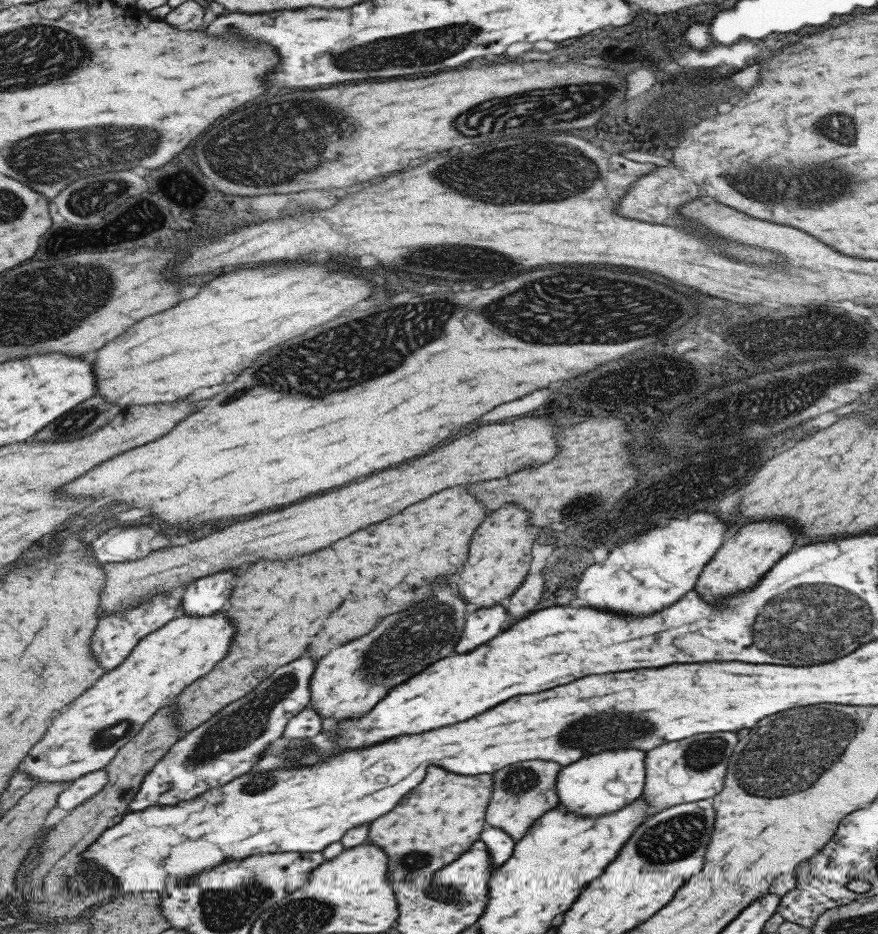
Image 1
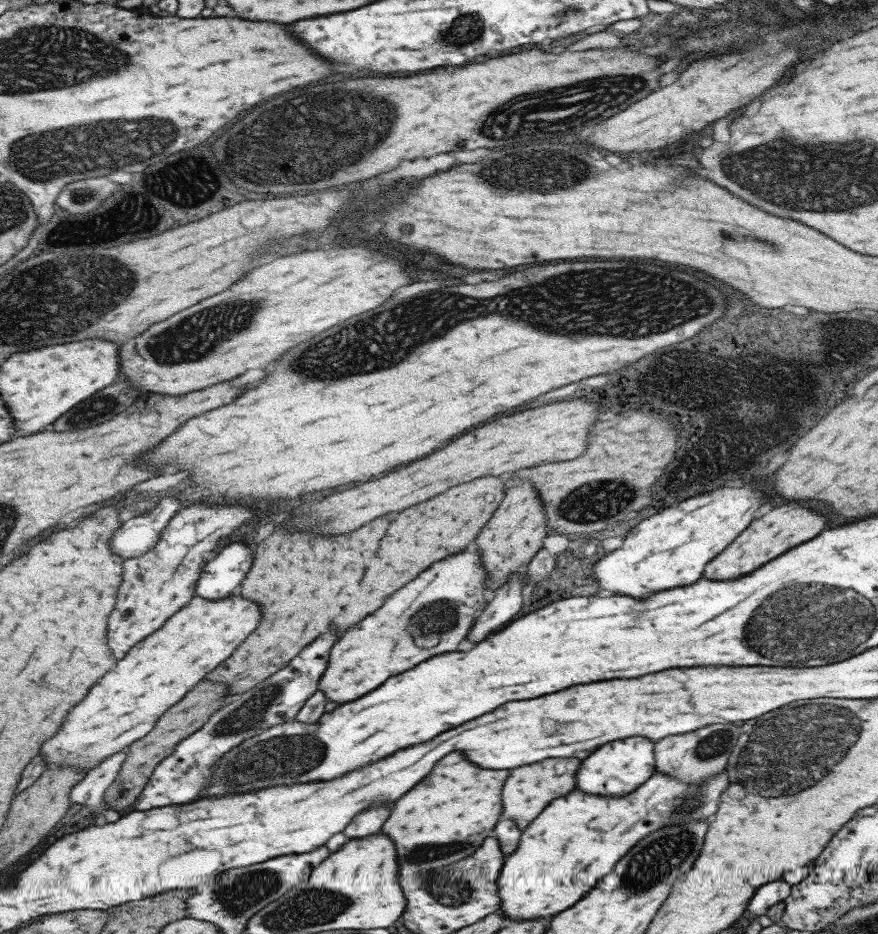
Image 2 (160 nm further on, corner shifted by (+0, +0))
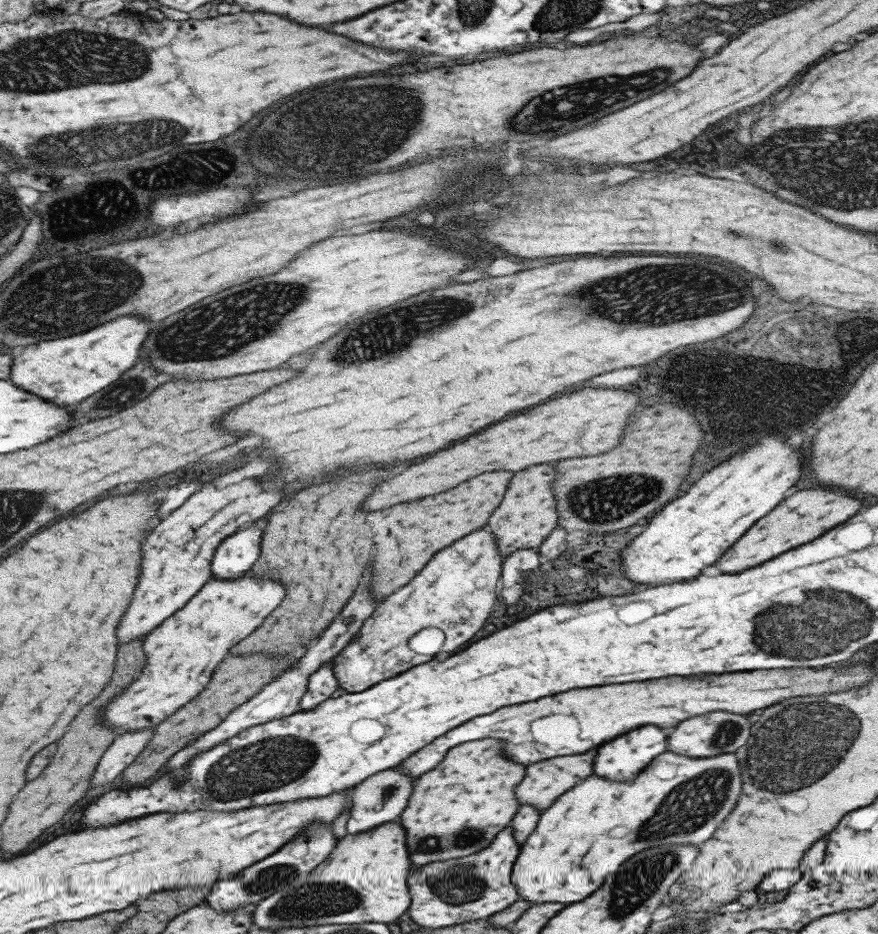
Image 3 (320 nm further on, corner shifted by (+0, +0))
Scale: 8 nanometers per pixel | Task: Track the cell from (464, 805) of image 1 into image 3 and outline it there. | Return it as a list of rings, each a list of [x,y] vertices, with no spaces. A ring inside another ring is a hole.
[[[487,738],[481,742],[467,742],[461,746],[453,746],[451,750],[447,750],[445,758],[433,770],[417,778],[417,786],[413,786],[413,794],[409,796],[407,808],[401,812],[401,826],[405,828],[407,834],[407,852],[411,854],[413,866],[473,854],[489,845],[495,834],[509,824],[519,806],[513,788],[523,778],[525,768],[521,764],[503,758],[499,750],[501,744]]]

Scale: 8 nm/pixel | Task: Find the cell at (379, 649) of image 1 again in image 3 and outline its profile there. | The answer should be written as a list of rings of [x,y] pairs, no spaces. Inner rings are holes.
[[[487,526],[470,532],[459,538],[459,542],[455,541],[451,546],[435,552],[413,579],[379,603],[365,619],[357,634],[332,658],[333,676],[339,682],[338,687],[345,692],[359,692],[417,664],[427,662],[429,658],[421,658],[407,647],[407,640],[423,628],[437,628],[444,634],[441,652],[453,652],[455,648],[459,648],[483,626],[483,622],[487,622],[487,612],[498,598],[501,564],[502,556],[494,534]]]

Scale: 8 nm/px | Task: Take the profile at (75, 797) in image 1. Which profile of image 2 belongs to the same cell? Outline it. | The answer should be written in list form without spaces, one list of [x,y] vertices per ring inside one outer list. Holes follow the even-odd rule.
[[[125,748],[118,753],[110,754],[109,757],[103,759],[103,762],[89,770],[87,776],[72,790],[72,804],[82,805],[84,810],[87,808],[100,810],[106,823],[118,820],[118,814],[108,806],[103,810],[103,796],[105,796],[106,789],[113,784],[114,778],[118,776],[127,751],[128,748]]]

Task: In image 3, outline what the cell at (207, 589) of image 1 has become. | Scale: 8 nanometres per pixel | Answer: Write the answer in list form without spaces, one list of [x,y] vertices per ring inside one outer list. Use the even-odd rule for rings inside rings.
[[[248,524],[226,536],[216,546],[209,564],[211,578],[235,579],[245,574],[259,556],[261,532],[257,525]]]

